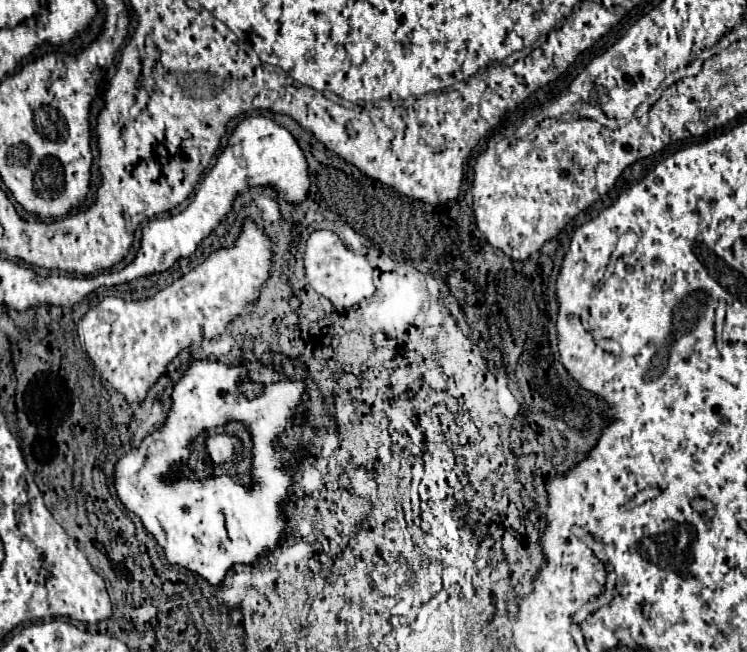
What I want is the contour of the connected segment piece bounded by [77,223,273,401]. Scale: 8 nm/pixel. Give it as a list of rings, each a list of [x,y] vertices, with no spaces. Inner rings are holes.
[[[245,223],[241,237],[235,241],[231,249],[211,253],[209,259],[203,261],[197,269],[189,271],[179,281],[173,281],[167,289],[159,291],[155,297],[145,301],[105,297],[77,325],[81,345],[87,349],[89,357],[93,359],[101,375],[111,383],[113,389],[123,393],[127,401],[145,399],[149,387],[159,379],[161,373],[165,373],[167,363],[173,357],[177,357],[185,347],[191,347],[193,343],[221,335],[227,323],[231,323],[259,297],[259,289],[271,271],[271,245],[273,243],[269,241],[269,237],[255,223]]]

